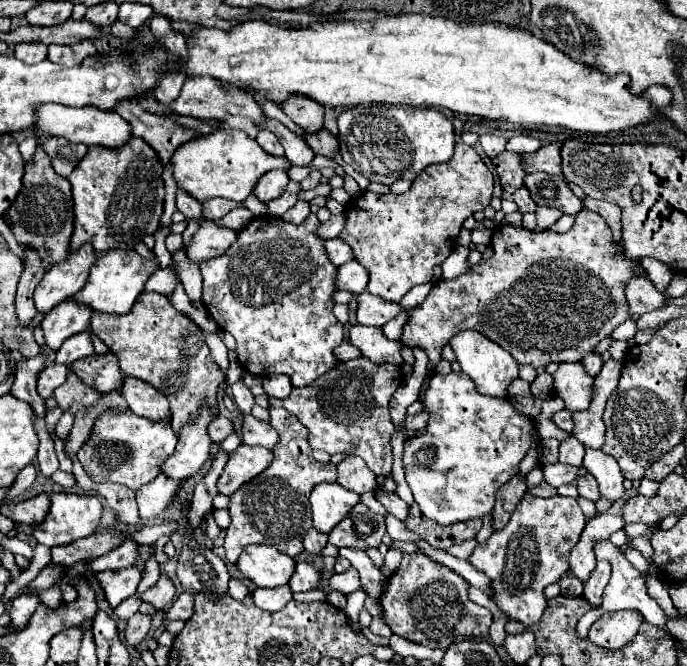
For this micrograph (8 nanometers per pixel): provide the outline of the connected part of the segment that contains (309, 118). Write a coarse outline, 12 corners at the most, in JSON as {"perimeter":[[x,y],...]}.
{"perimeter":[[288,98],[282,110],[308,134],[324,126],[324,106]]}

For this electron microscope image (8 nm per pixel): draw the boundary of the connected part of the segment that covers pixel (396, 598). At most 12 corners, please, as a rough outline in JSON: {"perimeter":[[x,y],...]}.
{"perimeter":[[420,552],[388,578],[394,634],[446,650],[486,636],[468,582]]}

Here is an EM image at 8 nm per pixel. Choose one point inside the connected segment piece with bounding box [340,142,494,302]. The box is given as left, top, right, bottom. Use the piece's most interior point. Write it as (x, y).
(399, 239)

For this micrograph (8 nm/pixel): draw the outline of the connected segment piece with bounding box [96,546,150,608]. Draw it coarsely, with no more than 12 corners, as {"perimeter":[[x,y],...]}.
{"perimeter":[[150,546],[136,566],[96,574],[110,608],[136,594]]}

